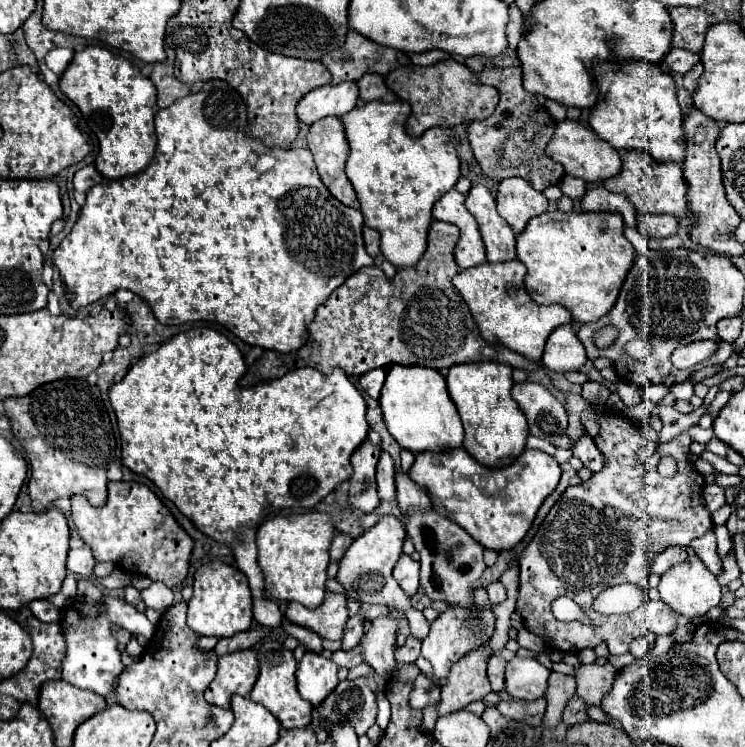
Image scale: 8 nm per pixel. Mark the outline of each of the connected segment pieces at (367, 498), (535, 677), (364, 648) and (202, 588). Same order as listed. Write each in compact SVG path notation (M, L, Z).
M365 441L351 457L353 463L353 475L349 479L349 505L351 509L357 509L359 513L373 513L381 499L377 495L375 485L375 467L379 459L379 449L373 447L369 441Z
M513 657L507 663L505 673L505 691L513 695L515 699L523 701L535 701L545 695L547 691L547 679L551 671L537 663L535 659L521 659Z
M387 615L375 619L359 643L363 661L371 665L385 679L389 679L395 667L393 657L395 637L397 637L397 623L391 615Z
M221 561L205 563L195 571L193 599L187 605L187 625L197 635L231 637L235 633L249 631L253 623L253 599L247 577L237 567L225 565Z

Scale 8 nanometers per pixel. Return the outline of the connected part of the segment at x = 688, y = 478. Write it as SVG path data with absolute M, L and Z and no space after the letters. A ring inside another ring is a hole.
M607 411L597 417L597 423L599 423L599 435L593 441L603 455L603 461L605 461L603 469L599 473L593 473L589 481L583 481L577 487L567 487L567 491L549 511L547 519L541 523L533 541L525 547L521 555L521 563L519 563L521 575L519 575L519 597L517 597L515 611L523 617L525 627L537 637L541 637L545 645L549 645L551 649L557 649L563 653L579 653L581 649L593 649L599 643L607 643L611 655L623 655L623 653L629 653L629 643L647 631L645 619L643 619L645 609L639 607L637 611L629 615L601 615L593 609L593 601L607 587L613 587L619 583L635 583L641 589L647 589L649 587L647 563L669 545L687 547L695 537L703 537L705 533L713 529L713 519L703 499L705 479L687 459L689 445L693 443L691 435L681 433L679 437L667 443L655 439L657 443L655 455L651 457L651 461L647 461L647 465L641 465L637 461L637 451L643 443L643 435L641 435L641 429L633 421L629 421L627 417L619 413ZM663 455L671 455L677 459L679 471L675 479L665 479L657 473L657 463ZM561 595L567 595L577 605L581 605L591 623L589 625L577 623L577 621L559 623L551 613L551 603Z

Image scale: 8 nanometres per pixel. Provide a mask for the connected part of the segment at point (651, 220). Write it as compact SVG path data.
M643 215L641 217L641 231L647 237L671 237L677 235L679 221L669 215Z

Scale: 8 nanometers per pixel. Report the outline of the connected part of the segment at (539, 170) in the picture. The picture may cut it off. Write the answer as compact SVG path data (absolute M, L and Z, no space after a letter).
M505 67L505 69L483 69L479 79L485 85L493 85L499 91L499 105L495 113L483 121L473 121L467 127L469 143L477 163L481 165L483 173L495 181L507 177L523 177L529 179L531 185L543 191L549 185L559 185L565 169L547 159L545 145L555 133L557 123L547 113L547 109L537 101L537 97L523 87L523 71L521 67Z

